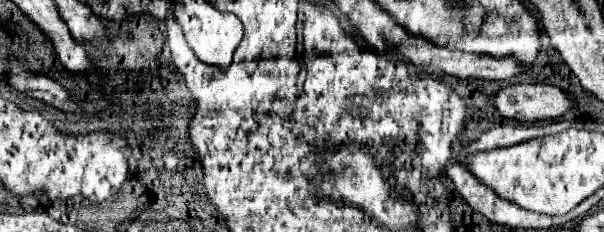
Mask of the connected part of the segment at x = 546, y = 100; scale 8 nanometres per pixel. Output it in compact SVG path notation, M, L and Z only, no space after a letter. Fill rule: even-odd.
M508 85L496 95L496 109L502 117L520 123L562 117L574 103L568 93L554 85Z

